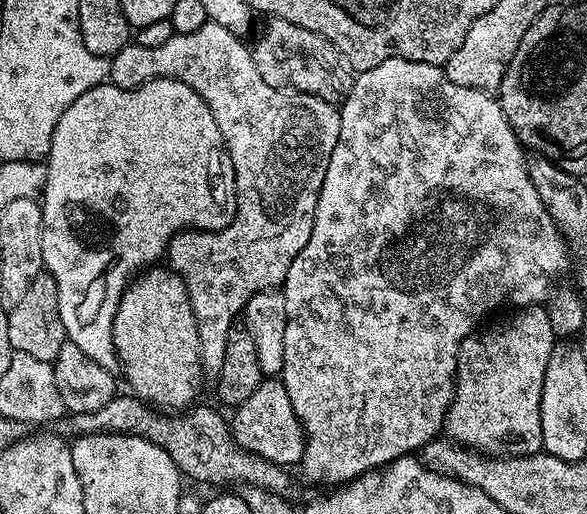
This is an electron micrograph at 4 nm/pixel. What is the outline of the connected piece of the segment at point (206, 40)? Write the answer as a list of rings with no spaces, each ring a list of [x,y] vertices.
[[[208,20],[198,27],[198,31],[177,33],[166,39],[162,47],[142,47],[129,43],[110,59],[111,84],[123,89],[136,89],[142,83],[159,77],[173,77],[175,81],[186,83],[198,91],[206,107],[210,107],[214,119],[218,119],[218,127],[234,163],[236,214],[232,222],[216,233],[177,233],[168,244],[166,254],[167,264],[172,272],[184,280],[190,295],[190,307],[198,323],[200,358],[208,375],[216,374],[222,367],[222,355],[226,355],[226,335],[243,314],[246,303],[262,291],[283,286],[290,263],[294,263],[294,259],[298,259],[298,251],[306,247],[306,239],[310,239],[310,231],[314,227],[314,211],[318,207],[322,179],[326,179],[326,167],[330,163],[330,155],[334,155],[334,143],[338,143],[340,130],[340,111],[333,102],[309,93],[270,87],[270,83],[258,75],[258,67],[254,67],[251,48],[240,41],[243,40],[237,34]]]

